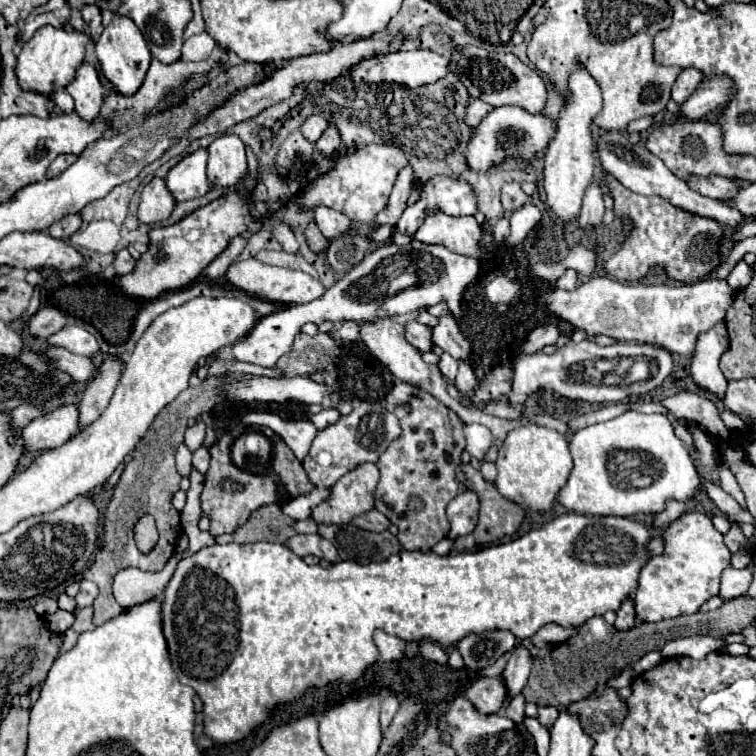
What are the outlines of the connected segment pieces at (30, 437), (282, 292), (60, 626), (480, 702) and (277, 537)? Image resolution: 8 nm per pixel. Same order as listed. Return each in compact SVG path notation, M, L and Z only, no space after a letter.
M70 404L32 420L20 430L20 436L26 442L26 450L50 450L66 444L78 436L80 430L78 406Z
M250 258L244 262L234 262L228 268L224 280L228 280L236 288L240 288L252 296L258 296L258 298L264 298L270 302L282 302L282 304L308 304L308 302L320 298L326 290L322 286L322 282L312 278L310 274L288 270L288 268L278 268L278 266L268 266L268 264L258 262L256 258Z
M58 610L56 614L48 616L46 622L48 622L48 628L52 628L52 632L60 632L62 634L74 624L74 614L66 612L66 610Z
M502 676L480 678L472 682L466 690L466 698L484 714L496 714L504 708L508 690L504 686Z
M278 504L260 506L254 510L244 524L244 528L236 530L234 534L216 536L216 544L248 544L248 542L278 542L288 544L288 540L296 534L294 520L282 514Z

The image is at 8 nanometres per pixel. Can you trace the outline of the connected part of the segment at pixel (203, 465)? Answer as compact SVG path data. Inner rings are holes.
M198 448L196 452L194 452L194 458L192 458L192 466L194 468L198 468L202 474L208 470L208 464L210 464L210 452L208 452L208 448Z

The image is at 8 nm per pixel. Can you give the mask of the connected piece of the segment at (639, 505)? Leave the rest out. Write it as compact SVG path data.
M630 410L614 420L582 428L570 438L570 454L574 458L574 468L568 484L558 494L558 502L576 514L654 516L666 508L668 500L686 502L694 498L696 490L700 488L700 476L690 458L690 450L674 434L674 426L664 414L640 414Z

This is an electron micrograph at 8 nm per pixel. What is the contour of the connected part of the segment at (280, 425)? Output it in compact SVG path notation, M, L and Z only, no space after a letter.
M248 412L242 416L240 422L272 428L282 436L282 440L288 444L288 448L300 462L308 456L310 444L318 432L310 420L282 420L278 414L270 412Z

